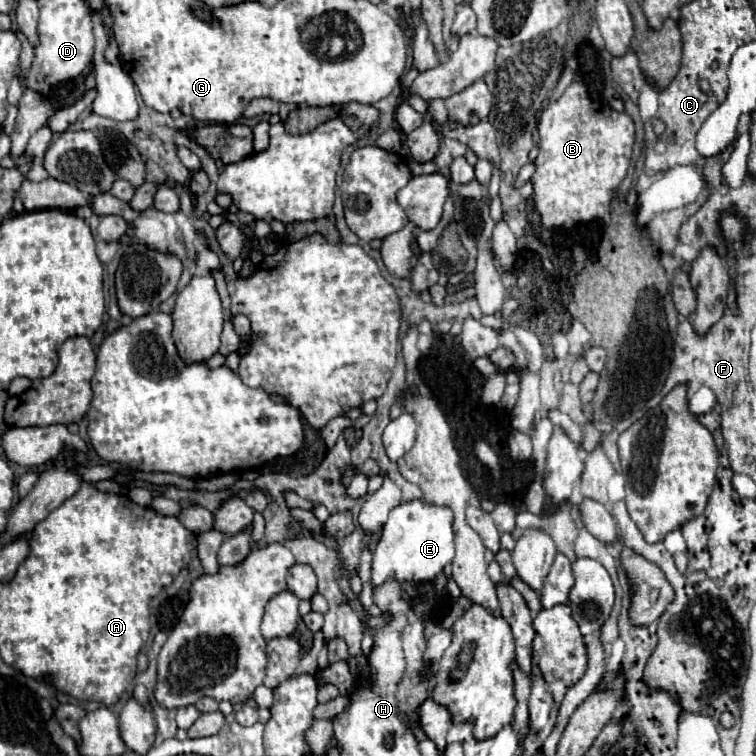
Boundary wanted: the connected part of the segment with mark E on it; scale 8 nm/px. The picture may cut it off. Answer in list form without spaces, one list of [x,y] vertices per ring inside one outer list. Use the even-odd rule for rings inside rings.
[[[412,499],[396,505],[390,511],[388,521],[382,529],[382,539],[374,551],[372,563],[372,585],[382,585],[390,575],[396,575],[398,581],[406,583],[408,595],[414,595],[412,583],[434,579],[456,553],[454,547],[454,513],[446,505],[432,505],[424,499]]]

